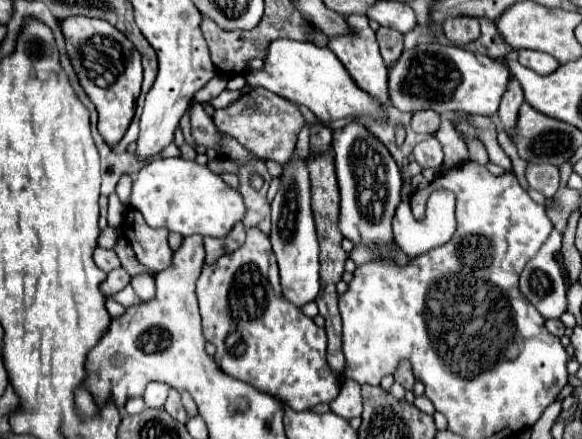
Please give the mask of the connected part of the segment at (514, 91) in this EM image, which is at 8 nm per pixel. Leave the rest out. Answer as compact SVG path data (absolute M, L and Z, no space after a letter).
M511 76L511 82L507 86L507 92L503 94L501 98L501 104L499 104L499 120L501 124L505 126L507 134L513 134L515 130L515 122L517 122L517 112L519 112L519 106L523 102L523 90L521 90L521 84L517 82L515 76Z

